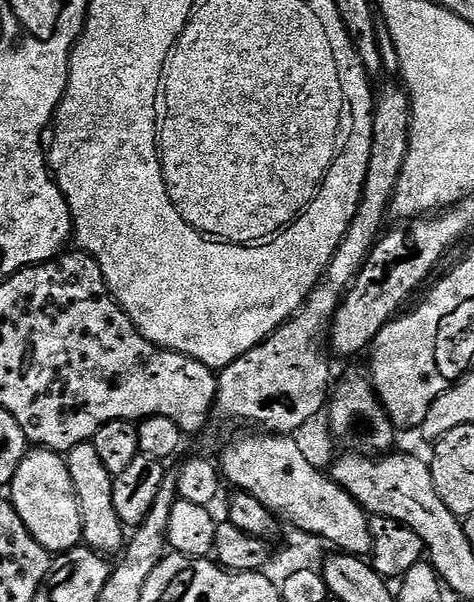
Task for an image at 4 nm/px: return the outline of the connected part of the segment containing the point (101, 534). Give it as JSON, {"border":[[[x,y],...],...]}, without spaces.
{"border":[[[94,443],[78,444],[65,456],[69,478],[73,478],[73,490],[77,494],[77,502],[81,510],[83,523],[82,543],[100,554],[118,553],[125,544],[125,526],[121,518],[117,518],[117,509],[113,507],[113,486],[115,477],[105,470],[101,457],[97,455]]]}

